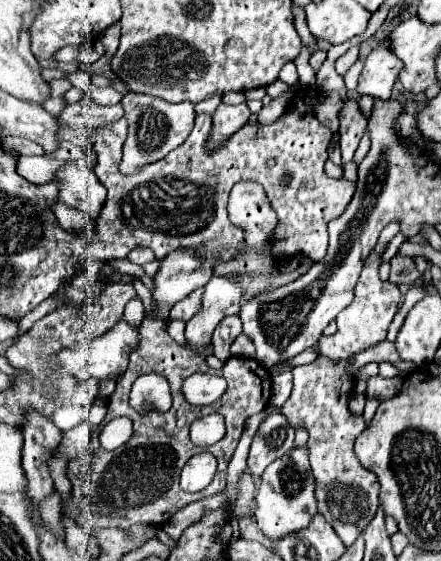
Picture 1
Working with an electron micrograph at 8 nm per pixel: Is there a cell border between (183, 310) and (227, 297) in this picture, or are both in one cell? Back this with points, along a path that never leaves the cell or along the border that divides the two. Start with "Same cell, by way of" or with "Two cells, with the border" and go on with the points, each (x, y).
Two cells, with the border (186, 321), (200, 310), (204, 287)

